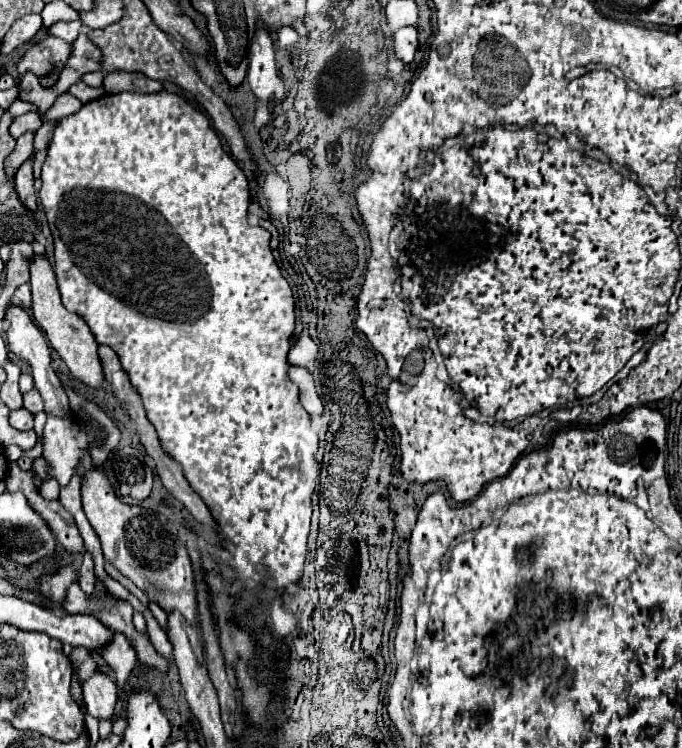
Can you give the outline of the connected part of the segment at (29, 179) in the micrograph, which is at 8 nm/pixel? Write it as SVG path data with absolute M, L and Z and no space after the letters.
M32 160L24 162L16 174L16 194L18 200L30 210L36 212L38 208L38 198L36 198L36 190L34 190L34 176L32 176Z

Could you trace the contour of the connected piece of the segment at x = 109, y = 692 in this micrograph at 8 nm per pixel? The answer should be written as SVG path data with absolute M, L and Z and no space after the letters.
M94 672L82 682L84 702L94 718L112 718L116 704L116 684L106 672Z

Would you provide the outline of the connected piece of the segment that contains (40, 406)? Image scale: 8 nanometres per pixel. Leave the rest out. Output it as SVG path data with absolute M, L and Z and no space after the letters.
M32 388L30 392L22 394L25 408L29 411L33 411L33 413L39 413L44 411L44 402L40 395L40 392L36 390L36 388Z

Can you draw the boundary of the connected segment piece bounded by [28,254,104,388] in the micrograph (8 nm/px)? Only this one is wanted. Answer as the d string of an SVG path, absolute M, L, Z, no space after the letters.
M34 254L32 258L28 258L28 264L30 264L30 288L32 288L34 320L46 332L46 338L50 340L50 346L62 356L62 360L66 362L70 372L78 380L82 380L84 384L88 384L92 388L102 388L104 386L104 374L102 374L100 358L96 354L98 344L96 344L90 328L86 326L86 322L82 320L82 316L74 314L74 312L68 312L62 306L60 290L58 290L58 284L56 284L56 274L54 274L52 264L48 262L46 254Z

